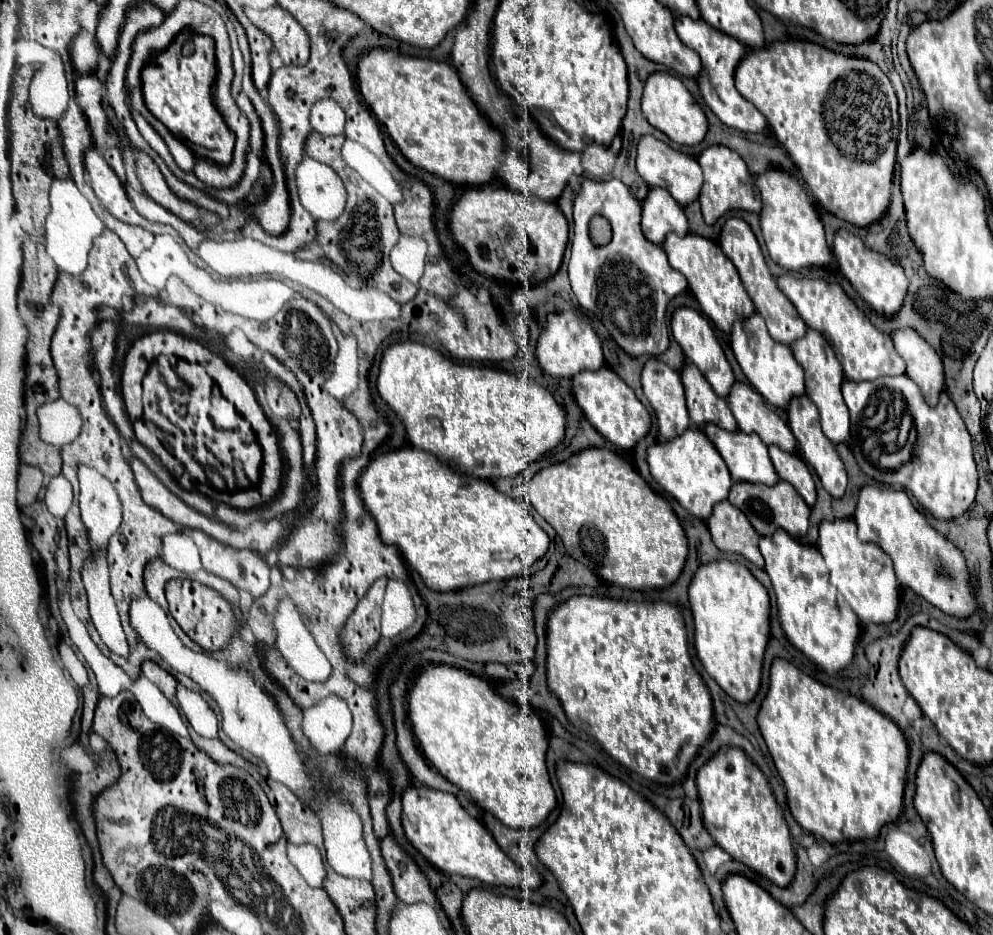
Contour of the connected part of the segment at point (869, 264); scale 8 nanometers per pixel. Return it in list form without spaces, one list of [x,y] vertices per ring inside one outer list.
[[[847,230],[835,232],[833,254],[843,276],[851,282],[857,294],[881,316],[895,316],[907,294],[907,278],[899,264],[893,264],[885,254],[879,254],[863,244],[861,238],[849,234]]]

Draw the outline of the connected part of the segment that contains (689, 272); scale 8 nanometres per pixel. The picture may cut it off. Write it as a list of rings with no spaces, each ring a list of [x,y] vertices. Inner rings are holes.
[[[669,234],[663,242],[663,250],[669,256],[669,264],[687,278],[691,292],[695,294],[697,302],[701,304],[701,310],[719,330],[729,332],[735,320],[749,318],[753,314],[753,310],[755,310],[753,302],[743,288],[737,268],[723,254],[723,250],[717,246],[717,242],[703,238],[699,234],[687,234],[683,238]]]

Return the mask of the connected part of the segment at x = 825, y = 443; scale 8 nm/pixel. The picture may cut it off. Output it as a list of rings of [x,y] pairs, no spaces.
[[[797,396],[797,398],[791,398],[789,400],[789,406],[787,406],[787,416],[789,416],[789,428],[793,432],[793,436],[797,438],[797,444],[799,444],[799,450],[801,450],[801,456],[805,458],[807,464],[813,466],[813,470],[817,472],[817,476],[821,478],[825,490],[835,496],[835,498],[841,498],[845,494],[845,488],[847,488],[847,474],[845,474],[845,466],[835,450],[835,444],[829,442],[829,438],[825,438],[825,434],[821,432],[819,428],[819,412],[817,412],[817,406],[813,402],[809,402],[809,398],[805,396]]]

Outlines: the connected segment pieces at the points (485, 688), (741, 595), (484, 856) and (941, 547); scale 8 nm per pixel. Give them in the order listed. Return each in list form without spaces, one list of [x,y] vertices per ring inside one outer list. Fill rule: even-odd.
[[[435,664],[427,666],[413,682],[409,690],[407,716],[413,726],[413,734],[429,766],[445,780],[467,792],[485,812],[499,818],[511,828],[535,828],[555,808],[555,792],[549,782],[545,752],[547,730],[539,714],[531,706],[515,706],[501,698],[487,680],[469,674],[465,670]]]
[[[717,560],[699,566],[689,584],[695,650],[707,674],[737,702],[749,702],[761,684],[763,652],[769,640],[769,594],[747,566]]]
[[[415,784],[403,792],[401,800],[403,800],[401,824],[405,836],[419,850],[419,854],[435,868],[443,870],[445,874],[477,878],[485,884],[497,884],[497,886],[535,890],[541,884],[541,876],[531,866],[527,868],[517,866],[497,846],[497,842],[485,830],[485,826],[461,808],[461,804],[453,794]]]
[[[863,486],[853,520],[859,528],[857,534],[861,542],[873,542],[893,558],[897,580],[903,586],[923,596],[945,614],[957,618],[971,616],[977,610],[973,588],[969,584],[969,572],[961,552],[925,520],[903,490]]]

